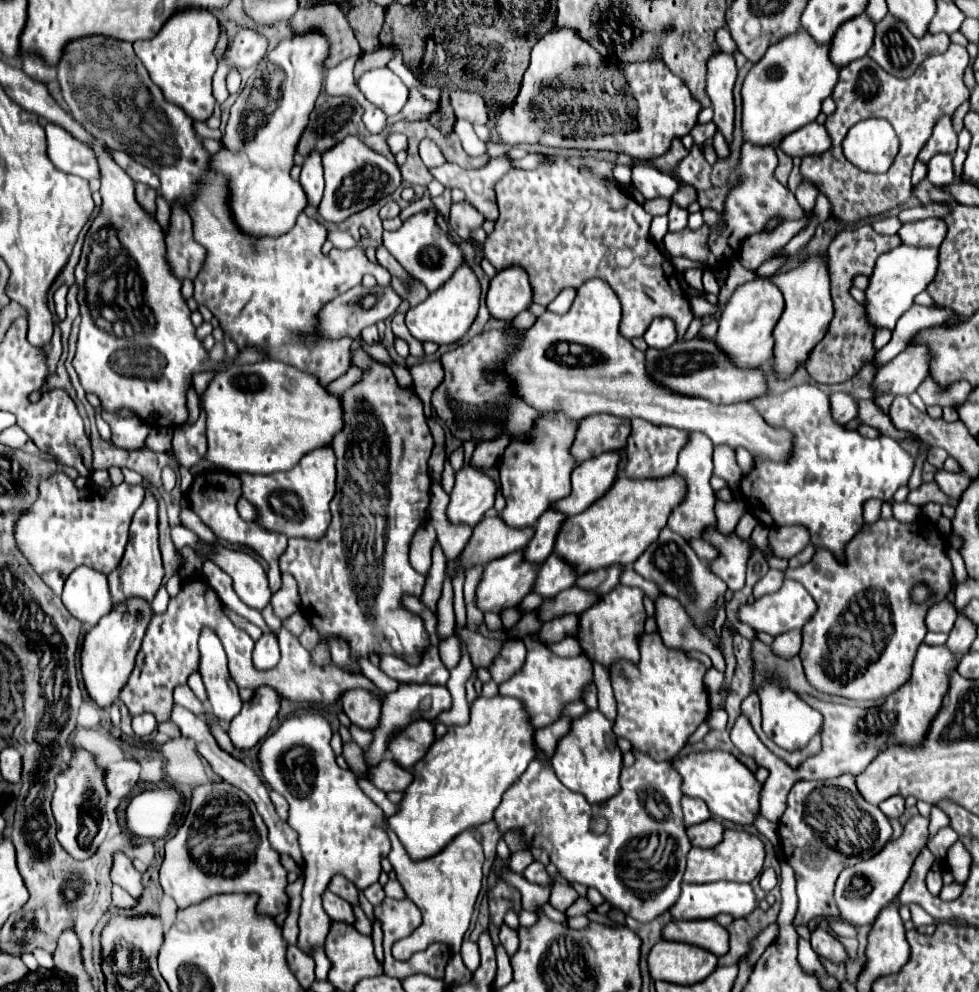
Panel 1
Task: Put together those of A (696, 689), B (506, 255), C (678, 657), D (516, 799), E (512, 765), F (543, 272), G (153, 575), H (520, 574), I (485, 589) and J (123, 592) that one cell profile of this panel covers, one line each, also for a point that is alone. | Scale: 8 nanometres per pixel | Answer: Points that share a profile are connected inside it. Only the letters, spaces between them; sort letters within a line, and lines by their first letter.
A C
B F
D
E
G J
H I

